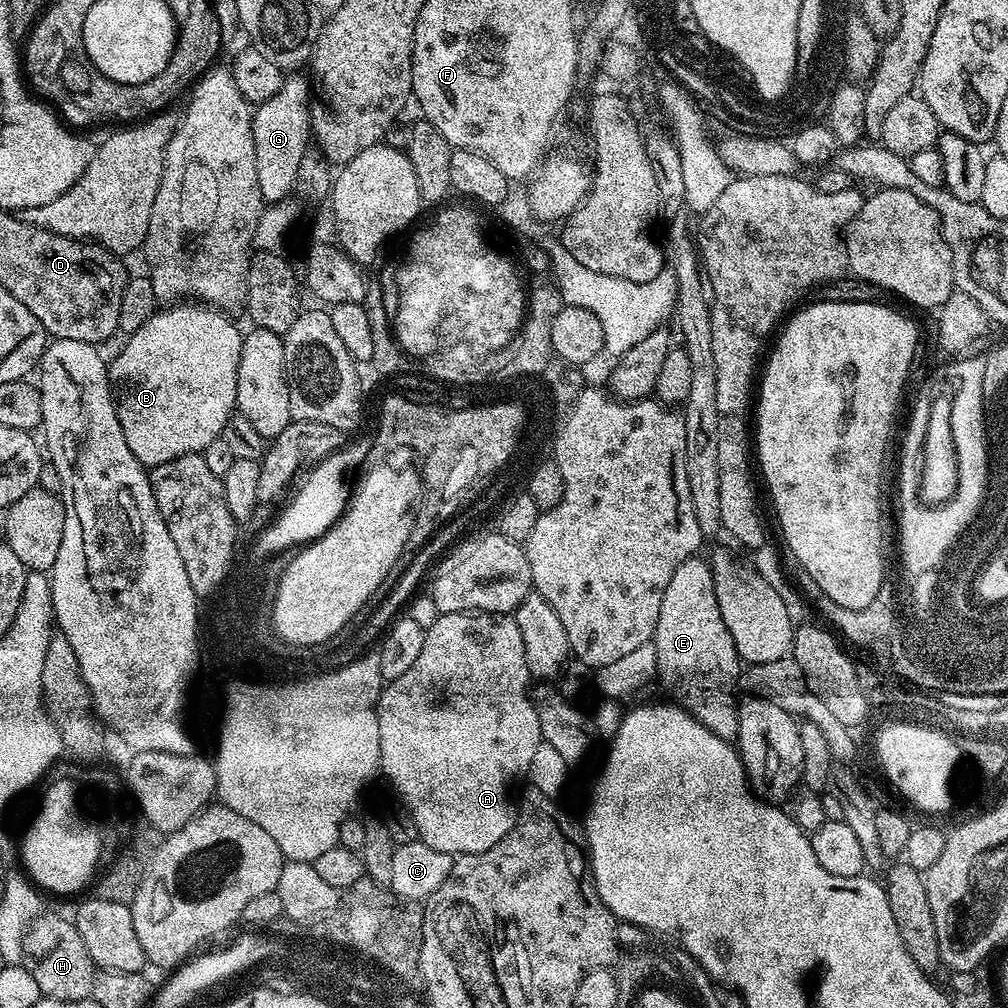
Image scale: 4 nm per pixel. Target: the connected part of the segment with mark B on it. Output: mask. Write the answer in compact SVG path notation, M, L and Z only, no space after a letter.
M176 302L171 306L165 307L165 310L157 310L141 328L127 337L124 349L120 352L120 357L116 361L111 361L110 376L118 389L118 411L120 413L120 425L126 434L126 442L138 458L138 462L147 466L149 469L157 468L159 464L170 462L179 456L191 456L193 454L203 453L210 442L221 439L224 435L226 422L237 411L236 407L236 379L238 378L238 358L242 350L242 332L236 329L230 321L227 320L223 311L217 310L209 305L199 302Z

